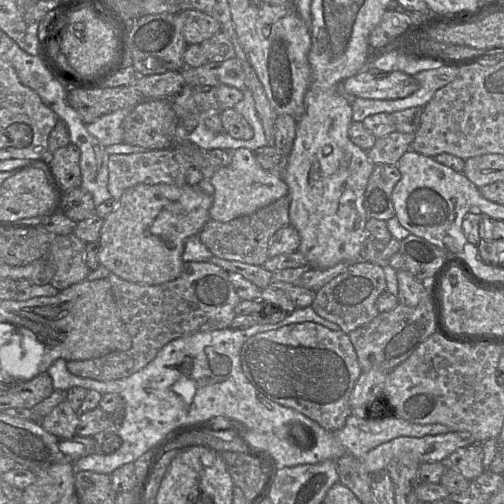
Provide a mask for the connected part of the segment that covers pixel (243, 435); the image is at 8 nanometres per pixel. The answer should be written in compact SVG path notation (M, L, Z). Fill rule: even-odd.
M308 306L297 308L282 321L275 324L254 324L244 330L228 327L208 332L197 332L174 339L161 348L156 357L143 369L127 378L119 380L98 381L79 377L69 372L67 369L68 361L64 359L56 360L47 371L52 378L55 390L68 392L73 387L82 387L89 391L98 391L102 395L117 393L125 402L125 417L117 431L117 435L122 440L121 447L112 454L91 454L80 459L74 464L75 474L81 471L93 471L111 475L117 468L128 463L134 463L149 449L153 448L153 452L156 447L160 446L170 437L191 430L232 431L242 440L249 451L267 459L276 470L300 464L316 464L327 459L336 461L345 454L351 454L358 459L362 459L373 448L400 436L420 438L426 435L437 435L451 431L448 426L439 423L414 424L396 416L371 418L352 414L347 418L345 425L341 429L329 431L305 415L266 399L250 383L242 370L240 363L241 347L248 338L257 333L276 330L289 324L302 322L314 322L332 331L342 331L337 324L320 317L311 306ZM293 424L304 426L306 431L310 433L310 439L305 435L306 439L298 439L294 442L294 438L291 436Z

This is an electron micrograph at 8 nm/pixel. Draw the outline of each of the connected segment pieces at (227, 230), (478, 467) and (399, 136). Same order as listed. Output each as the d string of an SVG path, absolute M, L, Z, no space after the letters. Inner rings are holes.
M286 195L252 214L228 222L209 219L198 236L214 257L262 266L269 258L268 246L271 237L289 224L289 207L290 197Z
M472 443L460 447L441 461L445 468L452 468L460 472L469 481L475 479L483 471L483 448L481 443Z
M393 132L376 140L374 146L367 152L374 165L396 165L402 155L411 148L413 133Z

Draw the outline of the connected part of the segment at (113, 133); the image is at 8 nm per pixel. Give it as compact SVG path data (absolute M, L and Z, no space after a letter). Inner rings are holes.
M134 107L105 114L86 125L87 131L104 146L123 143L122 122Z

